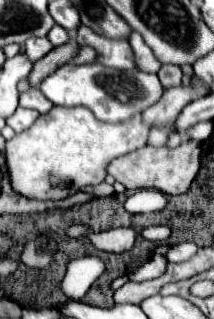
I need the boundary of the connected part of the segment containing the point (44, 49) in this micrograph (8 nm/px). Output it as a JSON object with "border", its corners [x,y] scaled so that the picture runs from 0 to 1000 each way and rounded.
{"border":[[[136,119],[126,132],[117,132],[117,169],[136,176],[136,188],[145,194],[173,194],[182,182],[201,182],[248,144],[238,144],[238,132],[220,125],[220,119]]]}

